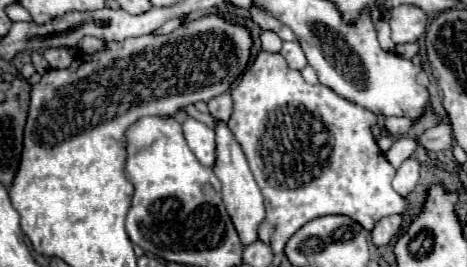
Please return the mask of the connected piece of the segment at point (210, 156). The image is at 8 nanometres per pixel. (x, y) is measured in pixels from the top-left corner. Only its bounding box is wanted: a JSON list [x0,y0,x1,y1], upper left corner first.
[182,118,216,168]

